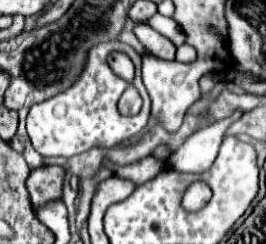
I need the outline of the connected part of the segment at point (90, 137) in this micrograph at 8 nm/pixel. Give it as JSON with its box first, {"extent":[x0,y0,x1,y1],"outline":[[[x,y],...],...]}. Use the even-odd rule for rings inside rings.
{"extent":[27,40,149,156],"outline":[[[109,40],[95,44],[87,50],[83,70],[77,76],[77,80],[59,96],[53,96],[41,104],[31,106],[27,114],[27,134],[33,142],[33,148],[41,156],[55,156],[55,148],[49,148],[49,142],[63,142],[63,152],[87,152],[95,146],[117,146],[123,140],[127,140],[127,116],[121,116],[117,110],[117,102],[121,94],[127,90],[127,86],[133,84],[137,92],[143,98],[141,108],[149,108],[149,94],[141,82],[141,62],[139,54],[121,40]],[[113,50],[123,50],[131,56],[135,62],[135,78],[133,82],[127,82],[113,74],[113,70],[107,64],[107,54]]]}

